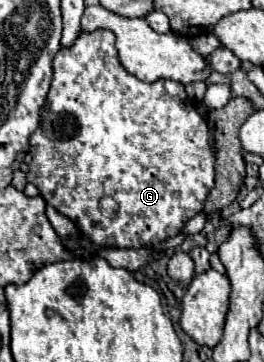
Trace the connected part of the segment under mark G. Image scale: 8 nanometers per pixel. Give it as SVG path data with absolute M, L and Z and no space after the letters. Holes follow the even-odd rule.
M82 31L70 47L60 47L60 51L54 55L54 79L50 83L46 103L42 105L42 111L40 111L38 131L34 131L34 135L30 137L30 153L32 153L32 163L28 171L28 181L40 189L40 195L46 199L48 205L52 205L58 213L74 221L82 233L86 233L96 245L102 245L102 247L136 247L138 249L144 245L156 245L168 237L178 235L184 221L192 219L202 211L204 199L214 185L214 151L210 143L210 129L208 129L208 123L202 119L202 115L196 111L190 97L186 95L184 85L174 83L172 79L158 79L154 83L146 83L130 75L122 67L122 63L118 63L118 51L114 47L112 31L90 31L90 33ZM106 195L114 197L118 203L118 211L110 219L100 213L100 199Z

